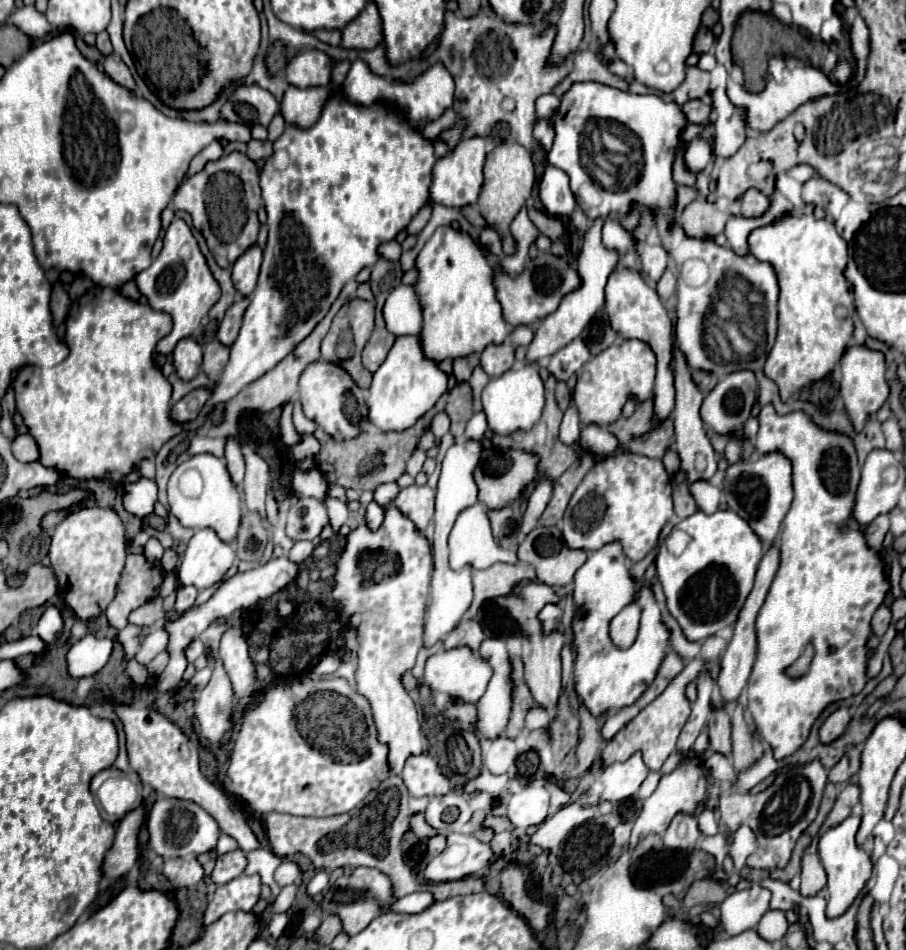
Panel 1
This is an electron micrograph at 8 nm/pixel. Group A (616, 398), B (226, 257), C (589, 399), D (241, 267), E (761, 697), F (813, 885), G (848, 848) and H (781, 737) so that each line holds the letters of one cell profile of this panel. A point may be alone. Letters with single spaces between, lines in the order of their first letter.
A C
B
D
E H
F
G

